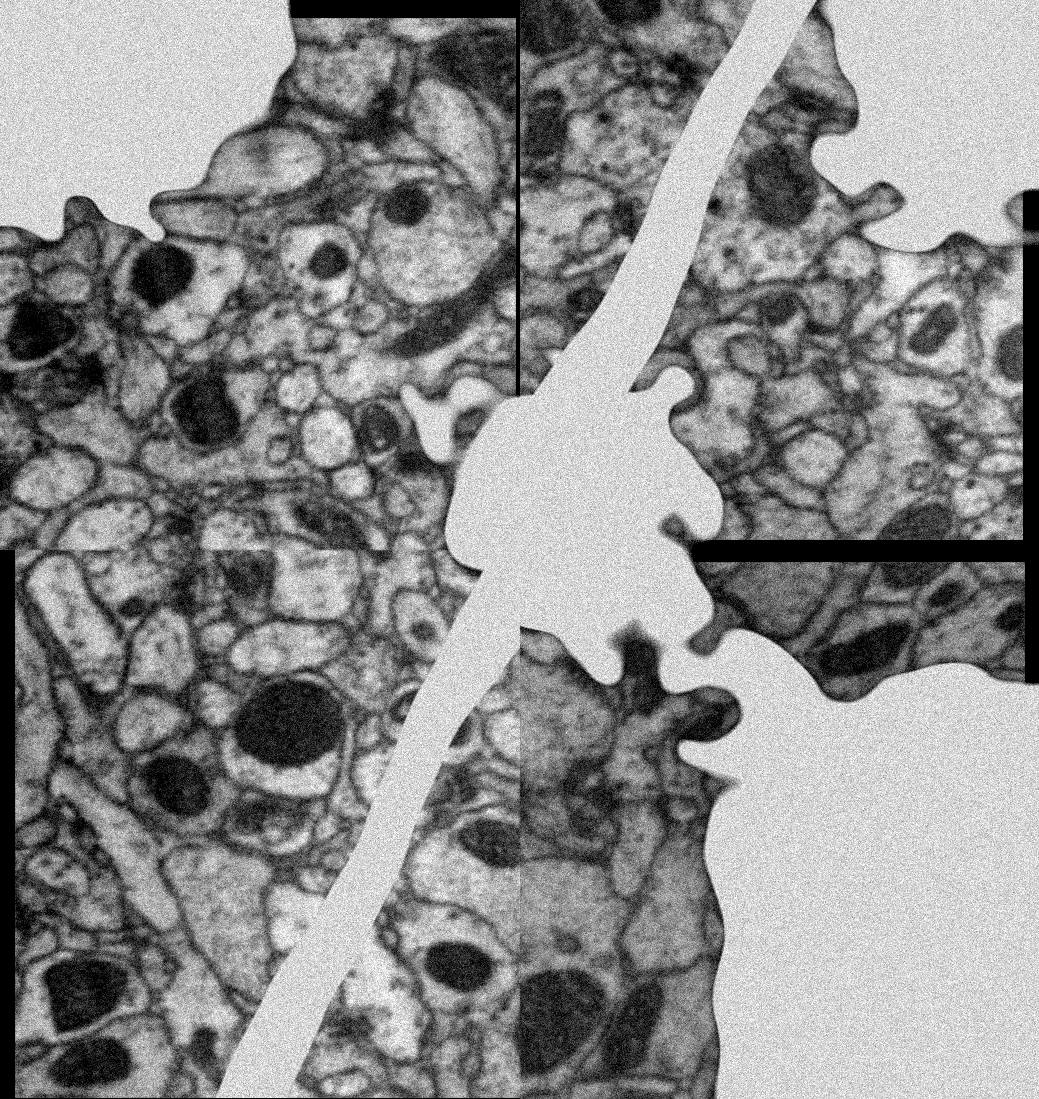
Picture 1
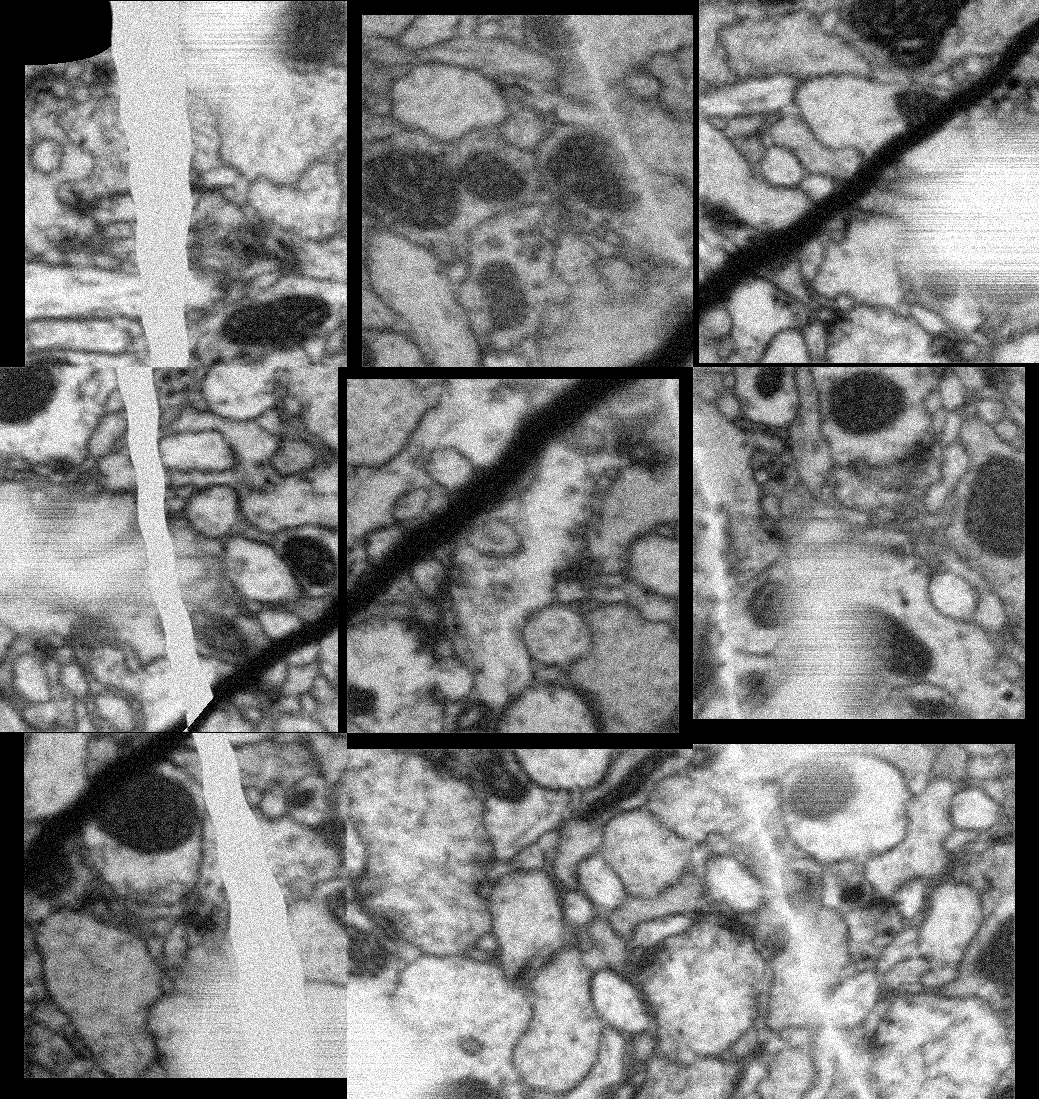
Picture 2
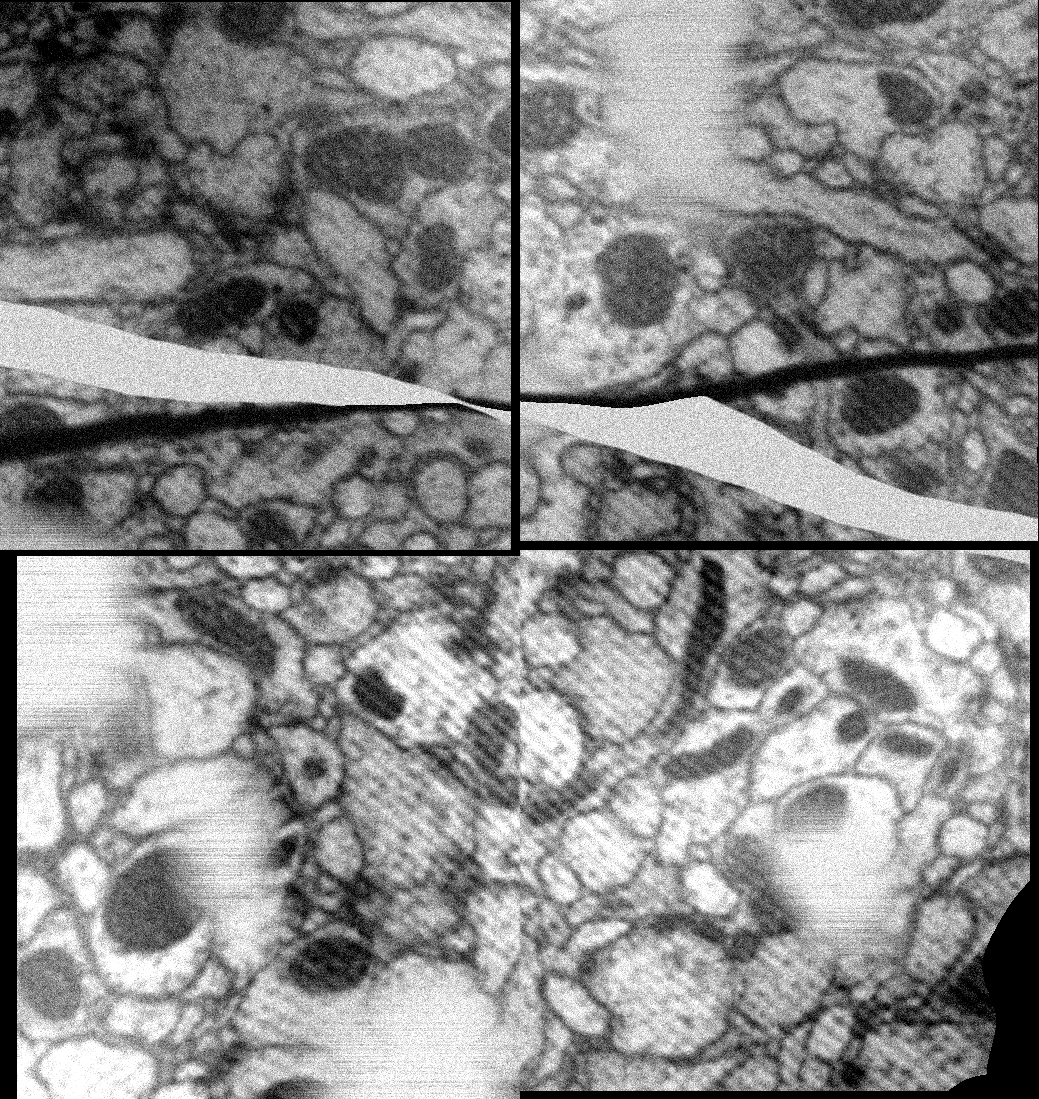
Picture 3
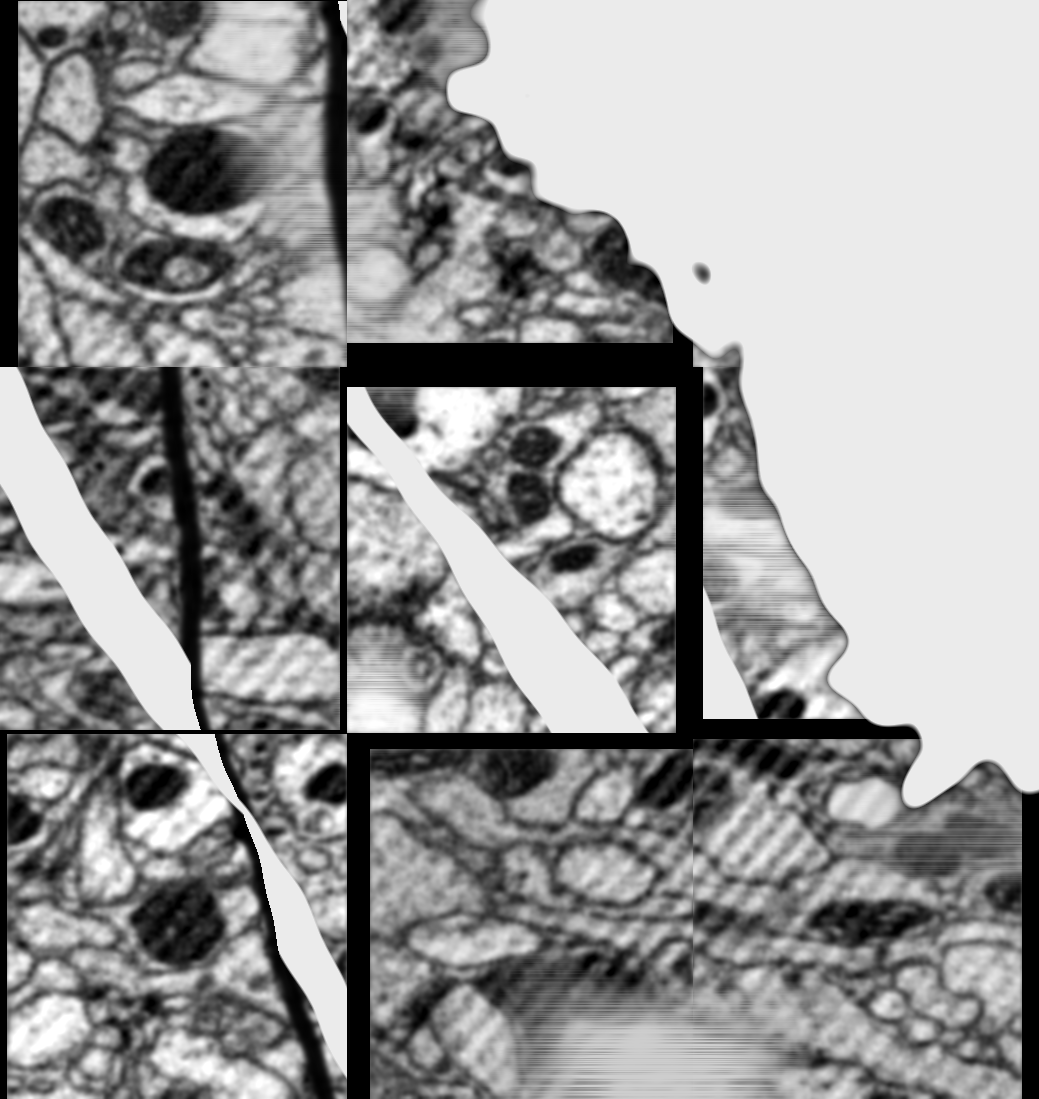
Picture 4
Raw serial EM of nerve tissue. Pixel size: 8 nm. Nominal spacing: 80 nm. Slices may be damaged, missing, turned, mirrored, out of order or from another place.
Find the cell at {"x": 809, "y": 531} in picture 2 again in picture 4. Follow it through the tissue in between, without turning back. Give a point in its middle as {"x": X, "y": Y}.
{"x": 592, "y": 307}

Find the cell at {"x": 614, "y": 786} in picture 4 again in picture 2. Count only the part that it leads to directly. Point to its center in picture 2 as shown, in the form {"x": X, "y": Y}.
{"x": 437, "y": 22}

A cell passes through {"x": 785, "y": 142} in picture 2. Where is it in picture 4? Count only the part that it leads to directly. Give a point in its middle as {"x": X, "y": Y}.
{"x": 920, "y": 982}

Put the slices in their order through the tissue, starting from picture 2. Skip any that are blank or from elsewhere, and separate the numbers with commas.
2, 3, 1, 4

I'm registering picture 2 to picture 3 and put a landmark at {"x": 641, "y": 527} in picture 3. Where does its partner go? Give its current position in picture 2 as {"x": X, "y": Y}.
{"x": 651, "y": 507}

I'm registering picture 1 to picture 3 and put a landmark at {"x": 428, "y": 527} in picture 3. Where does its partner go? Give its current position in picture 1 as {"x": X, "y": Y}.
{"x": 527, "y": 384}

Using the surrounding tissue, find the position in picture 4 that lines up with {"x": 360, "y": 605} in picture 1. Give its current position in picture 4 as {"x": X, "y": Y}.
{"x": 312, "y": 66}

